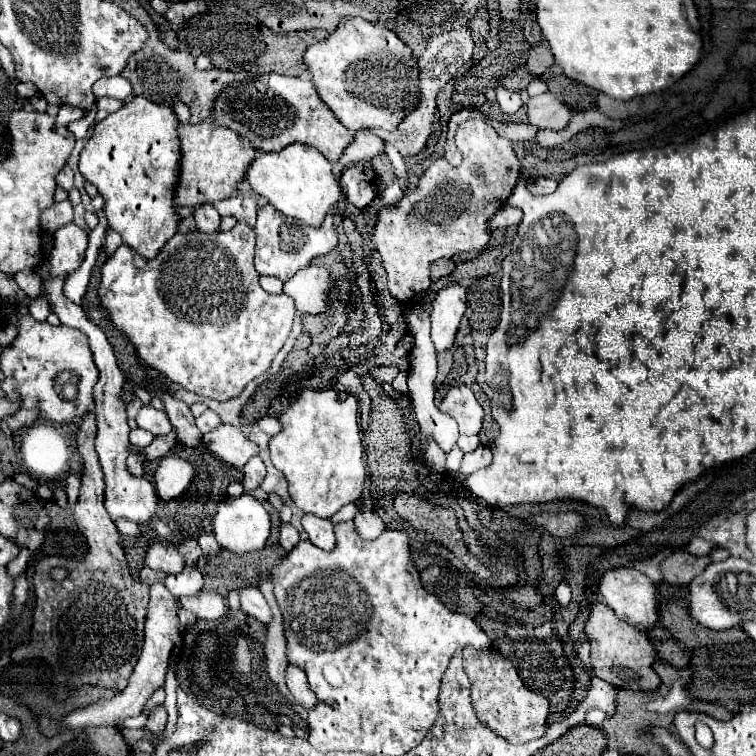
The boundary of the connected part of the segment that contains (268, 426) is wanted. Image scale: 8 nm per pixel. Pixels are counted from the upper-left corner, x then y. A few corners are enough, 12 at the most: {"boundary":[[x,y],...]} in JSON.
{"boundary":[[265,416],[258,426],[268,435],[280,431],[280,423],[274,417]]}

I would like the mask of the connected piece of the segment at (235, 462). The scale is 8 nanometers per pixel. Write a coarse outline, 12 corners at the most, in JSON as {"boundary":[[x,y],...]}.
{"boundary":[[238,427],[204,435],[208,449],[236,469],[256,455],[256,443]]}

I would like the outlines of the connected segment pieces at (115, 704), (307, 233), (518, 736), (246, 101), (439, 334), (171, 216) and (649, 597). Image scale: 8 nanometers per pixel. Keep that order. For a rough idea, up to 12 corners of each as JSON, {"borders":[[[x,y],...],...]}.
{"borders":[[[150,587],[144,649],[128,687],[72,711],[60,731],[118,725],[164,685],[182,641],[180,601]],[[272,205],[258,209],[260,275],[294,277],[338,245],[334,219],[318,229]],[[464,647],[478,721],[514,745],[540,739],[552,713],[518,665]],[[308,75],[234,81],[212,119],[264,153],[354,141]],[[442,289],[432,305],[432,343],[454,345],[466,289]],[[134,97],[80,173],[108,225],[154,259],[180,225],[178,119]],[[636,569],[602,577],[598,599],[626,623],[658,623],[656,581]]]}

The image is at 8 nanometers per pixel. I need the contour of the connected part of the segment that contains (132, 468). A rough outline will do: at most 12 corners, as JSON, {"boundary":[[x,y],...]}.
{"boundary":[[128,455],[126,469],[130,475],[142,477],[140,455]]}

